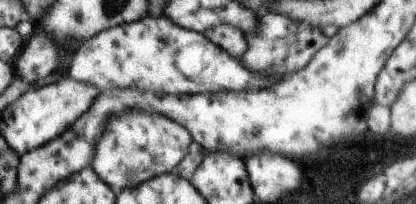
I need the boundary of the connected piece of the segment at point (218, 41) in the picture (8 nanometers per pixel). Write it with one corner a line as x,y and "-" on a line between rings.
217,22
206,27
202,33
213,45
231,55
241,58
247,51
248,43
244,32
233,24

